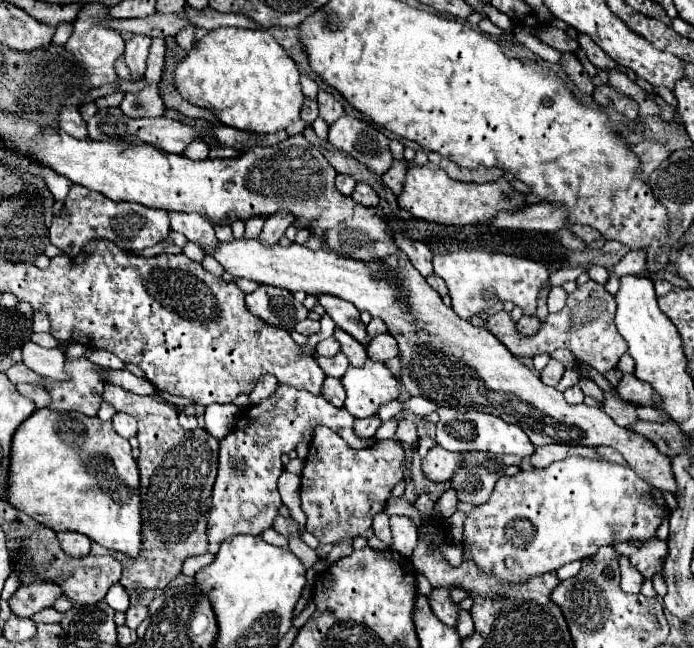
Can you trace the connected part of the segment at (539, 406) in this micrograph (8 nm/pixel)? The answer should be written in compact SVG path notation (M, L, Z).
M234 239L232 243L218 243L218 249L210 251L210 255L226 269L226 273L234 277L252 279L256 283L282 287L288 291L304 291L308 295L320 295L330 293L344 301L354 303L356 309L368 311L372 317L380 317L388 333L398 341L400 347L400 359L402 359L402 385L410 395L420 395L428 401L434 401L440 407L450 407L458 411L474 409L498 415L506 423L520 425L528 439L540 447L550 443L560 445L586 445L586 447L614 447L630 467L636 469L636 473L642 473L646 481L652 481L654 487L666 489L670 493L676 493L676 479L672 475L670 457L662 455L654 443L650 443L646 437L624 429L616 425L604 409L600 407L588 407L584 403L570 405L562 397L560 391L554 387L548 387L540 381L538 375L534 375L526 365L522 365L488 329L474 327L470 321L460 319L452 307L446 307L440 299L440 295L426 283L426 279L418 273L412 263L408 263L406 255L402 251L390 255L386 261L354 261L348 257L340 257L334 251L312 251L306 245L292 243L290 247L272 245L266 247L260 243L260 239Z

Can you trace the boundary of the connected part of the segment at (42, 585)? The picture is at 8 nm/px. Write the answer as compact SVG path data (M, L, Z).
M38 581L30 585L20 585L8 603L14 615L32 617L34 613L50 607L58 597L62 597L58 585L52 585L50 581Z

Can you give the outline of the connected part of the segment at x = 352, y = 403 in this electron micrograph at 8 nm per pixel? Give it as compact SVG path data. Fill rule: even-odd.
M366 361L364 367L350 367L342 377L348 399L346 409L352 417L372 417L384 403L400 397L402 385L384 363Z

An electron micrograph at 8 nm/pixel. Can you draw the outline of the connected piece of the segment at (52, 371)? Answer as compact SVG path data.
M24 343L22 347L24 365L36 371L42 377L50 377L54 381L68 381L64 373L64 353L60 349L44 349L34 343Z

